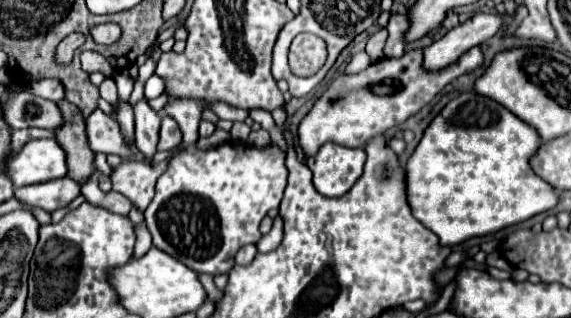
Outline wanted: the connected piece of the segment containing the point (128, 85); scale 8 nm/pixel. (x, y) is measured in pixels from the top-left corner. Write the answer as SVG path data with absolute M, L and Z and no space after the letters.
M128 68L117 72L114 76L114 80L116 82L119 100L128 101L134 88L134 83L128 73Z

